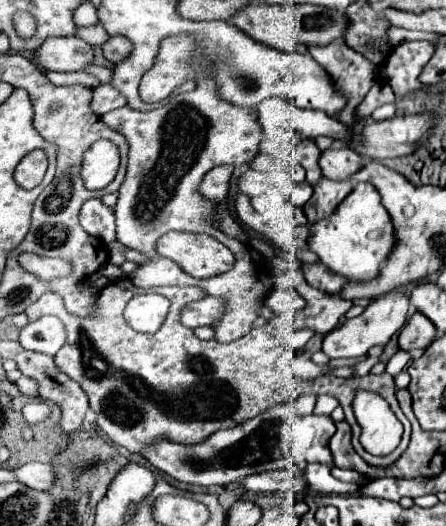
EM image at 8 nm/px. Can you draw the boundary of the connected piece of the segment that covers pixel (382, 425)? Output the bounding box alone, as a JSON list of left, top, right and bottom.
[354,389,402,455]

